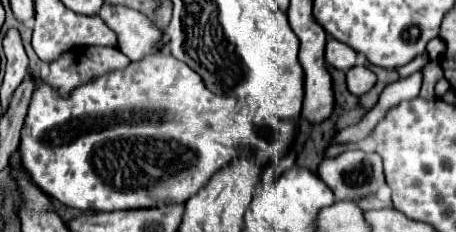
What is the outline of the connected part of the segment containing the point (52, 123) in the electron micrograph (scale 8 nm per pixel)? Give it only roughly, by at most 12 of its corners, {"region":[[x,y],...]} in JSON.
{"region":[[148,55],[36,89],[20,157],[74,209],[182,203],[280,117]]}

